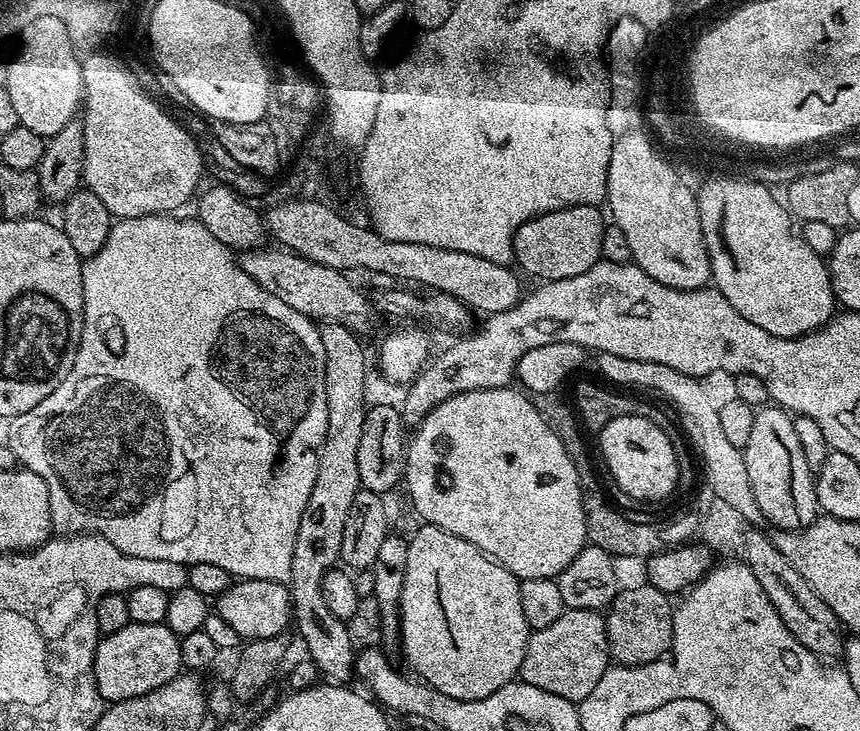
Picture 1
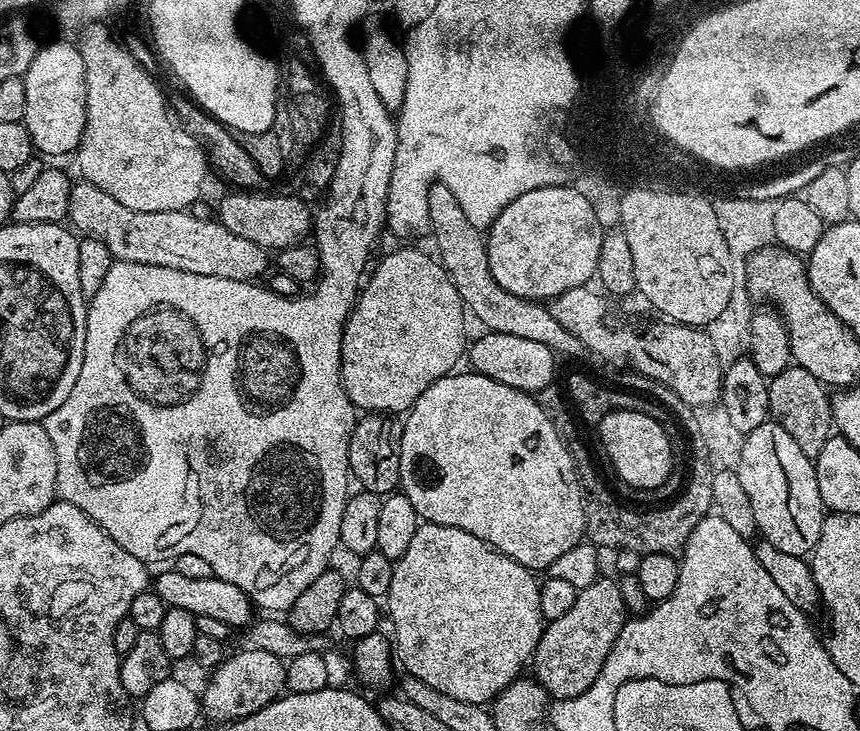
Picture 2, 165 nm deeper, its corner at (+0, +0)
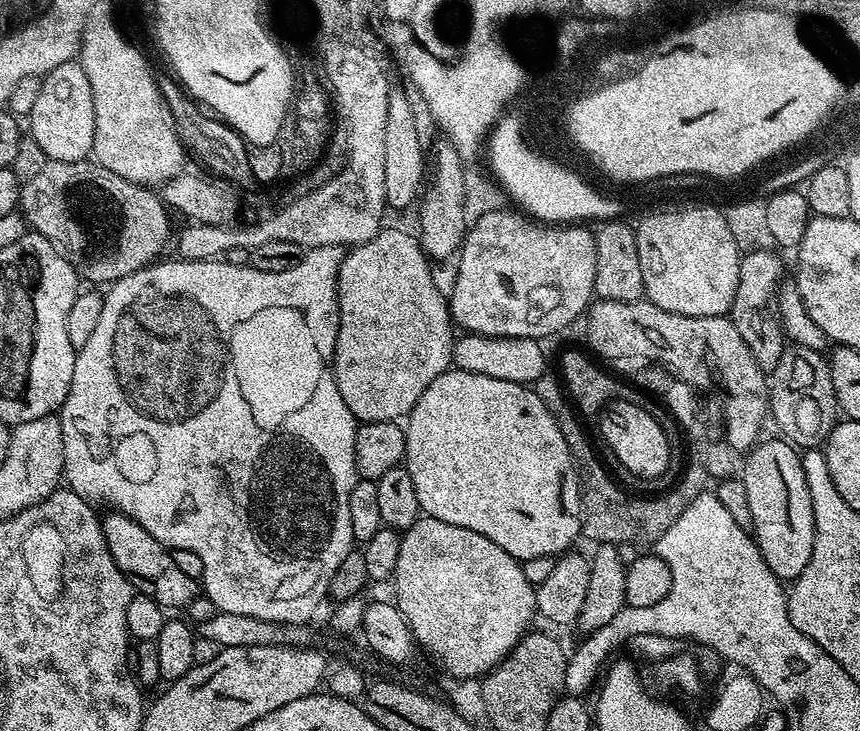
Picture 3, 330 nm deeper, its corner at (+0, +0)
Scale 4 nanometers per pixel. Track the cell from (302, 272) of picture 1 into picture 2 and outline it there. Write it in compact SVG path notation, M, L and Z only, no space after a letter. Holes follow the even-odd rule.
M87 182L73 183L70 194L70 206L68 207L67 219L72 220L71 227L77 233L84 236L92 236L110 250L110 254L116 260L126 262L138 262L150 266L166 266L189 272L190 274L202 274L203 276L217 276L218 278L230 278L231 280L255 281L256 276L263 277L269 271L269 253L263 248L250 242L247 238L240 238L232 234L219 220L203 220L192 215L191 211L182 212L143 212L142 210L130 210L118 202L118 198L110 198L106 190L98 190L98 186Z

